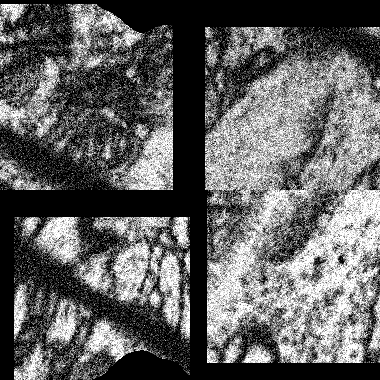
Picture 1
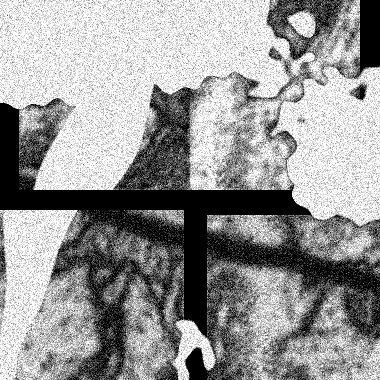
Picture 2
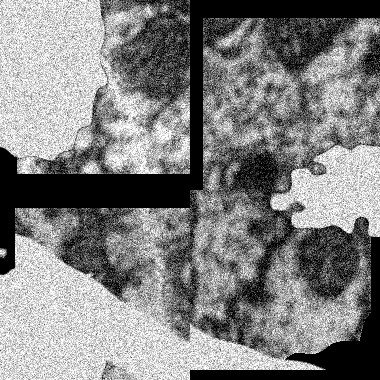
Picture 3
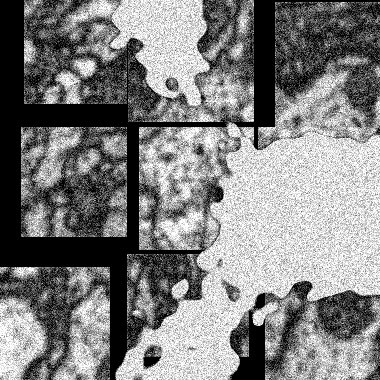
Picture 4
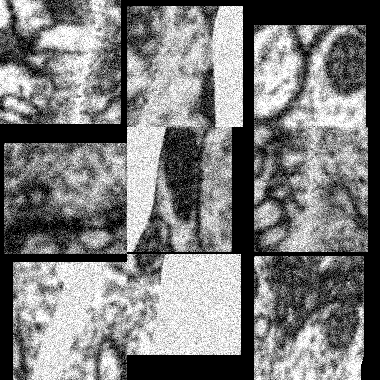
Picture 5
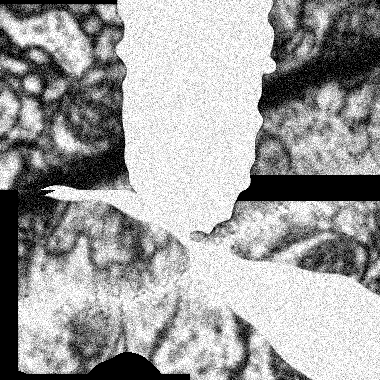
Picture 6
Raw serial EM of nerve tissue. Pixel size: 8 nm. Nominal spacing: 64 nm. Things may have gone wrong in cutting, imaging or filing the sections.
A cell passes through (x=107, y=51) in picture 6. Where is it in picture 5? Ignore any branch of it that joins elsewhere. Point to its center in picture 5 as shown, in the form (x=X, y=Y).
(x=68, y=68)

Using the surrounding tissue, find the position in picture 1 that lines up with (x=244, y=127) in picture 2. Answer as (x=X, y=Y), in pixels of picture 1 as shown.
(x=272, y=303)

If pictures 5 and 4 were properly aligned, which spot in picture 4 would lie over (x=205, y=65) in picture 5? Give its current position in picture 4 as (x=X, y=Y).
(x=102, y=353)

